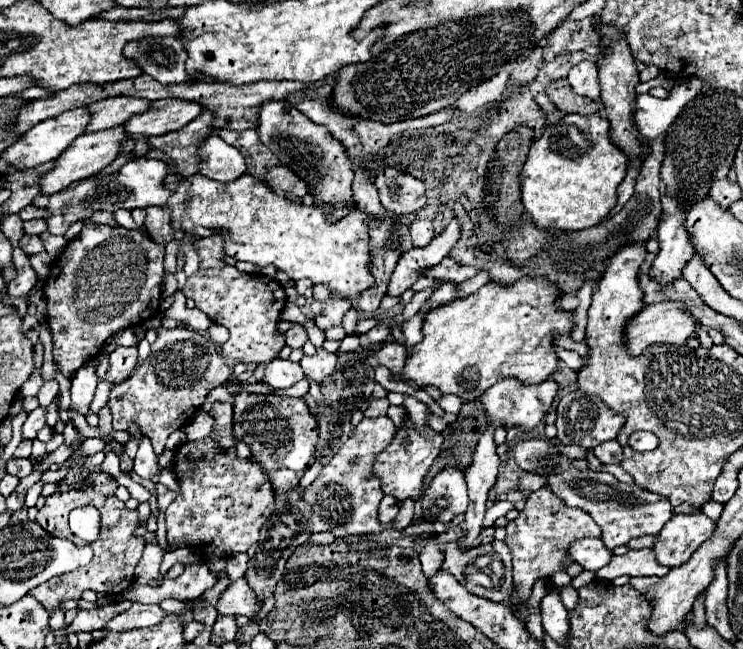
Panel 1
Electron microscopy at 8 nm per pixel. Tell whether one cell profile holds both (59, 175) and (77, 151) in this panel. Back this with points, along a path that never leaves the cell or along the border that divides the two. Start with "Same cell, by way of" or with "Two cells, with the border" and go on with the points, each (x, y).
Same cell, by way of (68, 165)

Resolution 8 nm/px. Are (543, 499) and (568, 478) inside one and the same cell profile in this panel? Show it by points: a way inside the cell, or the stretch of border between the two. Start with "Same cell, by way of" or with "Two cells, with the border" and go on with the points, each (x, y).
Two cells, with the border (544, 486), (558, 496), (566, 506), (579, 508), (586, 512), (586, 514), (589, 514), (602, 529), (601, 537)

